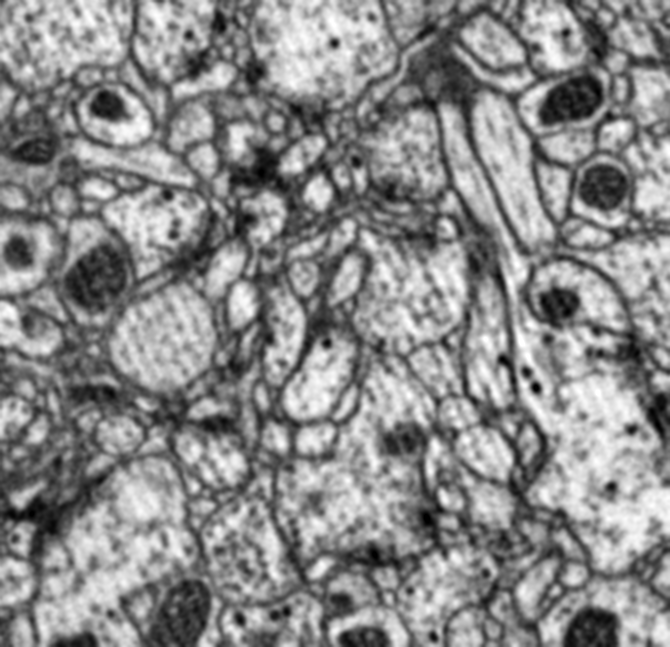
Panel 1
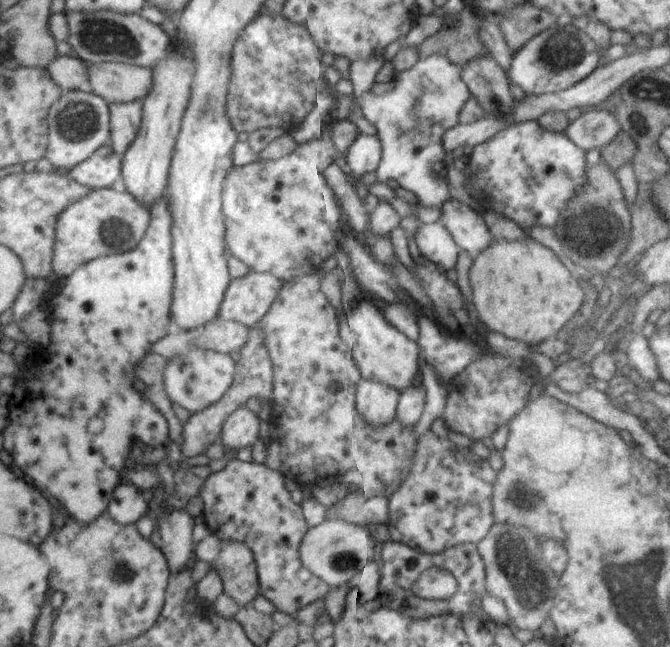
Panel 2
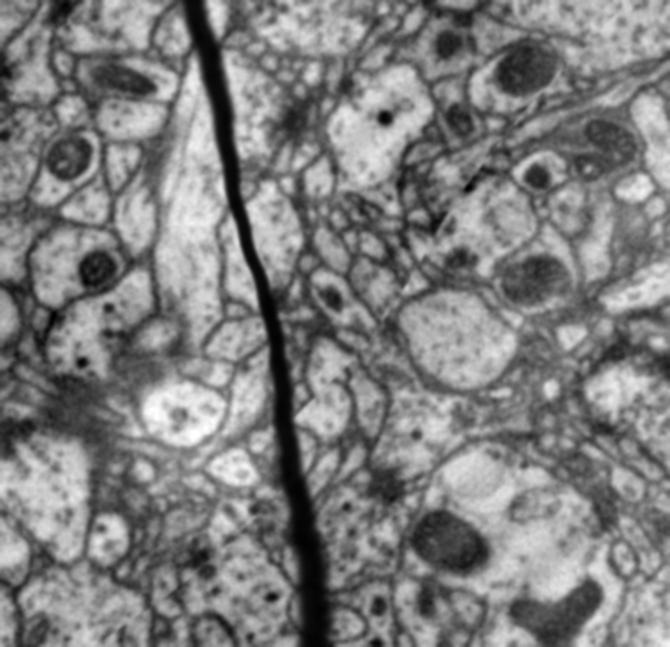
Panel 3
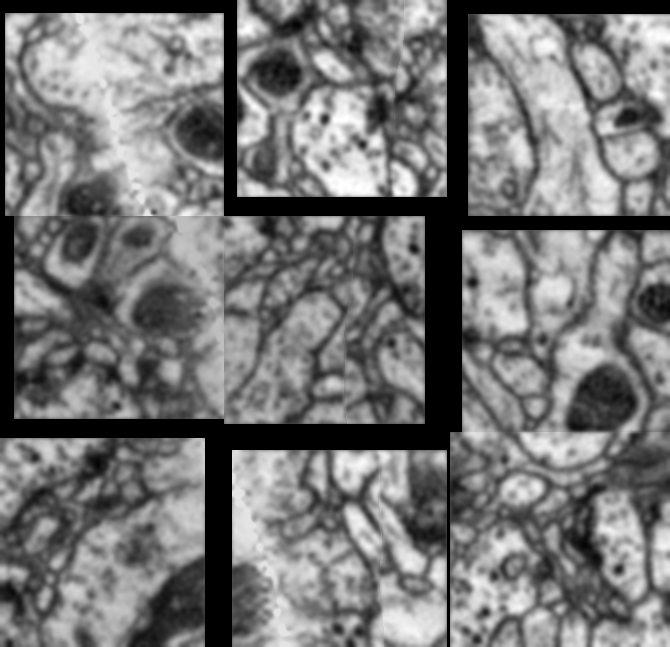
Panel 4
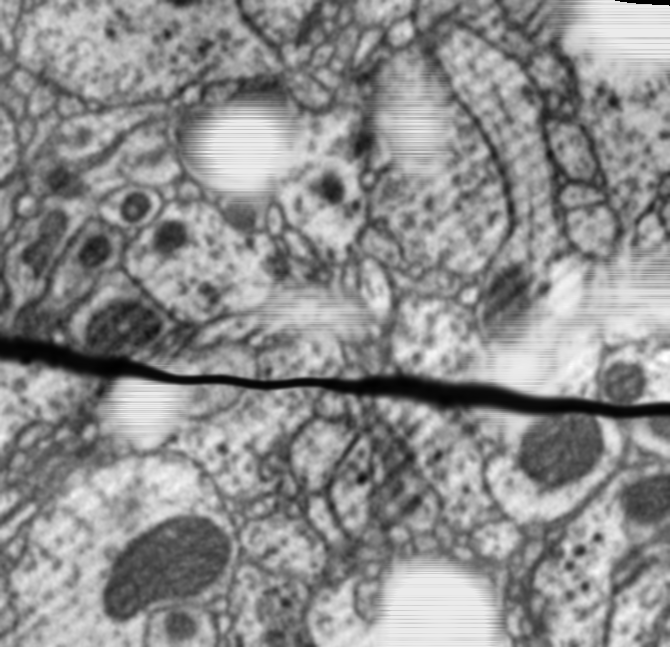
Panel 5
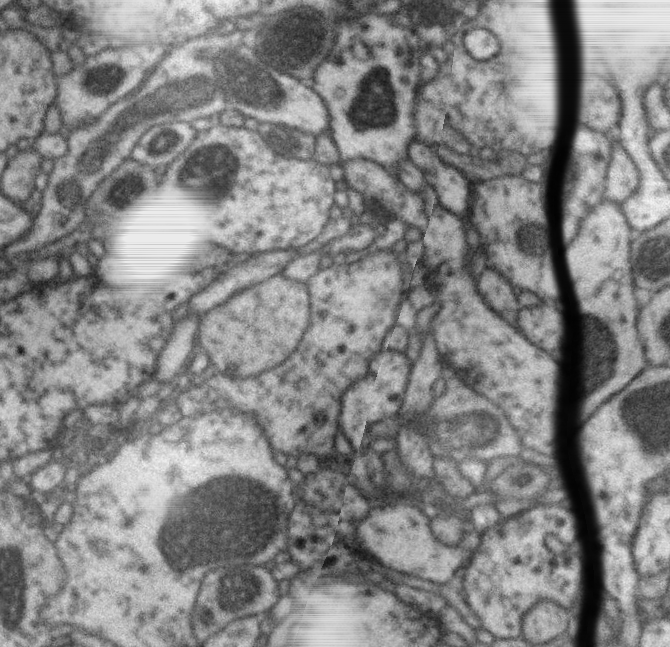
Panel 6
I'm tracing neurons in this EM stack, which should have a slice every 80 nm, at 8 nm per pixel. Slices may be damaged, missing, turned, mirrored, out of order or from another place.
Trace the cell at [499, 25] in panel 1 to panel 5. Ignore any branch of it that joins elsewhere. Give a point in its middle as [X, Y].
[571, 149]

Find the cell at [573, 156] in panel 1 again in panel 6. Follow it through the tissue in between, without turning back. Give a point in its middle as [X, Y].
[593, 104]

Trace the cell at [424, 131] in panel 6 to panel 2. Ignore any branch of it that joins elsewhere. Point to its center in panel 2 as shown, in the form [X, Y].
[276, 69]

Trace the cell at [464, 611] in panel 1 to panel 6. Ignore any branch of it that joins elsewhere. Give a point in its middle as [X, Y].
[548, 620]

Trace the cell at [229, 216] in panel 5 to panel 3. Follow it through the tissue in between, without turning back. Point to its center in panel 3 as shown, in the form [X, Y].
[459, 123]

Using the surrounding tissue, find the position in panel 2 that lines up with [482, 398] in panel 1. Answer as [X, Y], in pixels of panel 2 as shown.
[209, 325]

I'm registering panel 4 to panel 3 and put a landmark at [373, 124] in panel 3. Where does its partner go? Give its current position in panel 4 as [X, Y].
[346, 154]

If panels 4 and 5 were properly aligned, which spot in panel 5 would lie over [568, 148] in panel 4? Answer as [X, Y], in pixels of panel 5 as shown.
[536, 218]

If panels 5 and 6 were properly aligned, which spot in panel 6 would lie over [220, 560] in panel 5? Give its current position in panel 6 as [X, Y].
[270, 518]

